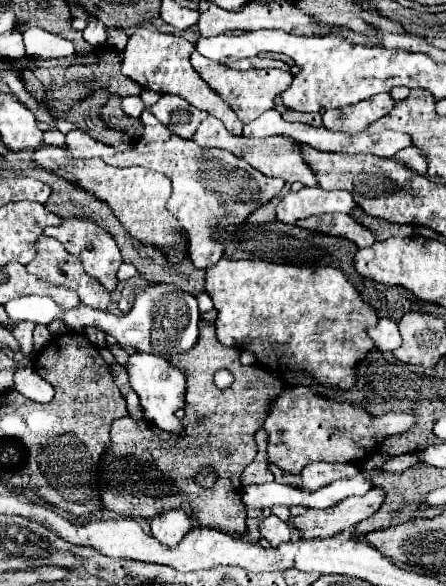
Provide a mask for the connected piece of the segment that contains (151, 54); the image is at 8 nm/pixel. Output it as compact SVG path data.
M146 27L134 29L134 33L128 39L128 45L124 49L124 61L122 61L122 73L130 77L132 81L140 83L144 89L156 91L156 93L170 93L186 99L190 105L196 109L208 111L210 115L218 117L226 129L232 135L238 136L241 133L240 123L237 122L236 113L222 101L208 85L198 77L194 67L190 65L190 55L194 51L194 43L186 41L184 37L178 35L168 35L160 31L150 31Z

